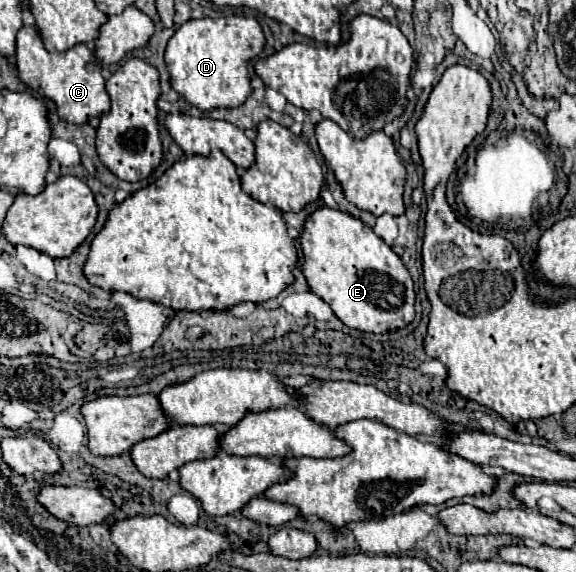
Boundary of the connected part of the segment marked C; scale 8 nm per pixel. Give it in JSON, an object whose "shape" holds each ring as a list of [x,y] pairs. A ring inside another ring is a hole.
{"shape":[[[22,27],[16,35],[16,69],[18,77],[28,87],[56,103],[58,115],[64,121],[86,123],[110,111],[110,95],[106,95],[106,79],[102,77],[100,61],[94,55],[94,49],[90,49],[86,43],[64,53],[50,53],[46,51],[42,35],[36,27]]]}

